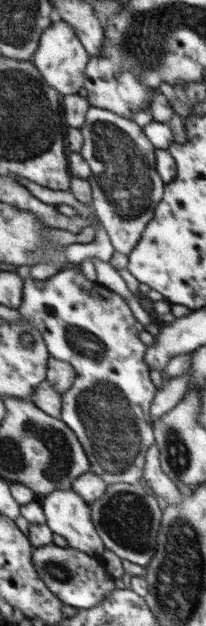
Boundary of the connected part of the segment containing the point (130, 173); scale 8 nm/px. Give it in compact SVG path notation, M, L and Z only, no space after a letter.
M90 106L84 125L79 130L83 135L83 144L79 152L91 170L88 181L93 190L94 214L99 223L106 228L113 248L120 253L124 253L124 255L128 255L142 237L141 233L152 219L155 207L164 193L165 183L156 170L155 147L143 134L143 129L133 119L116 115L108 109Z

